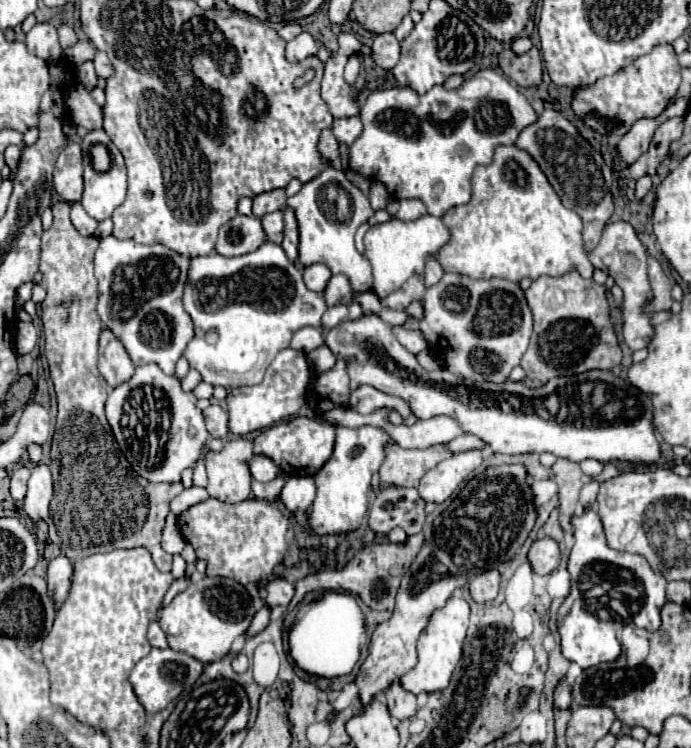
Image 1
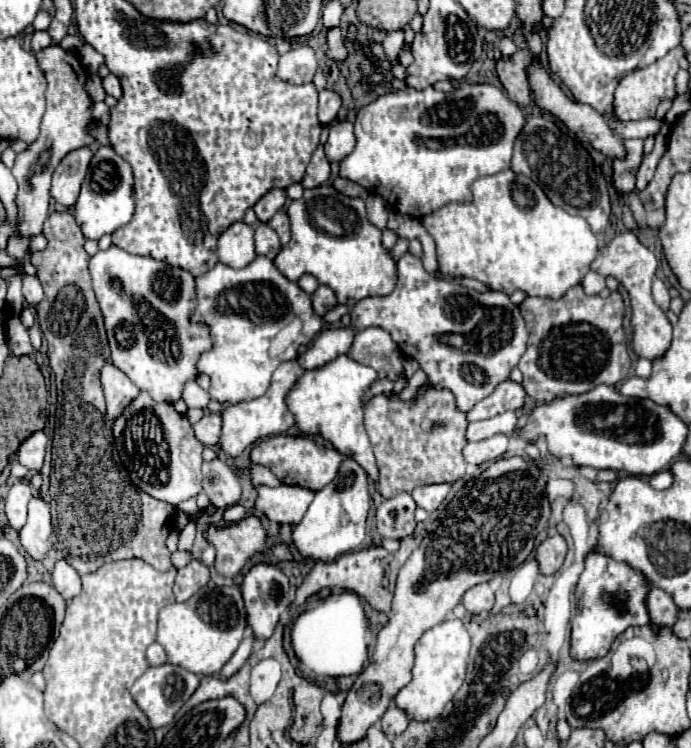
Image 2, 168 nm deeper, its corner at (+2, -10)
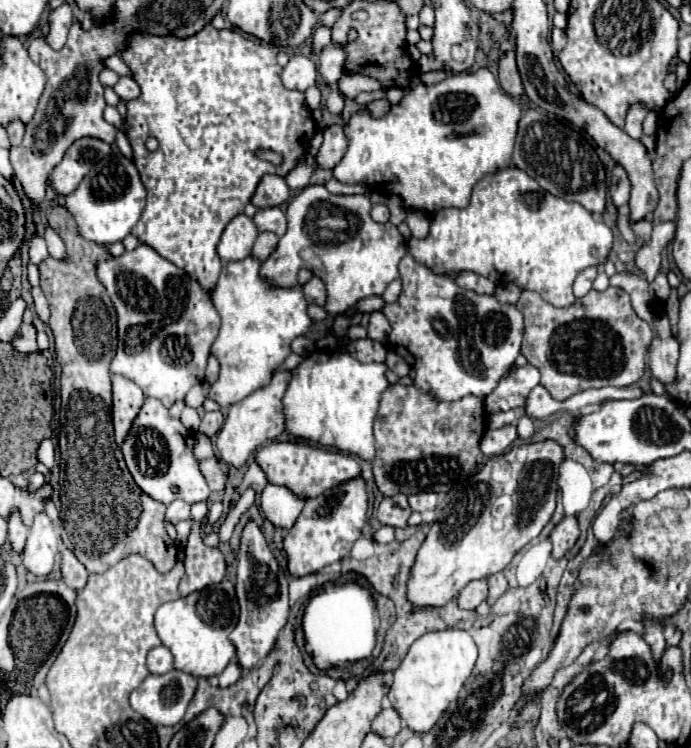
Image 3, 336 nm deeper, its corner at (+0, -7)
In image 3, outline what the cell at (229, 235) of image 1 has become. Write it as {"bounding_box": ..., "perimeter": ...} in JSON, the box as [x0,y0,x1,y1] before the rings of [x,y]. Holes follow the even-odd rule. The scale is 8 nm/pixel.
{"bounding_box":[218,214,258,262],"perimeter":[[[246,214],[234,216],[228,222],[228,226],[224,228],[224,234],[218,242],[220,258],[226,262],[244,260],[246,256],[250,256],[256,236],[258,236],[258,230],[256,230],[252,218],[248,218]]]}

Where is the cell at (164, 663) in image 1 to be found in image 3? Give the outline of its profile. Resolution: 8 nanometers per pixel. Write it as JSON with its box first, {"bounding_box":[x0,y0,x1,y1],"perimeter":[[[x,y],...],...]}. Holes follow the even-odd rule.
{"bounding_box":[130,670,196,726],"perimeter":[[[170,670],[166,674],[160,674],[160,676],[154,676],[150,674],[132,694],[130,694],[130,706],[142,714],[150,724],[154,726],[174,726],[182,720],[186,708],[188,708],[188,702],[192,700],[194,696],[194,690],[196,690],[196,678],[182,672],[182,670]]]}

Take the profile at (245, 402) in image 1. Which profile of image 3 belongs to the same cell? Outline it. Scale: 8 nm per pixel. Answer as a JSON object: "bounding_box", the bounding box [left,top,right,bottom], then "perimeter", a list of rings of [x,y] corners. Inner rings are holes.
{"bounding_box":[216,372,290,468],"perimeter":[[[276,372],[270,380],[268,386],[258,388],[254,394],[250,394],[248,398],[244,398],[242,402],[236,402],[230,406],[230,412],[226,416],[226,422],[222,426],[222,430],[218,432],[218,440],[216,440],[216,450],[218,456],[234,466],[240,468],[246,464],[248,456],[264,446],[266,442],[278,438],[284,432],[284,416],[282,416],[282,396],[286,392],[290,380],[290,372]]]}

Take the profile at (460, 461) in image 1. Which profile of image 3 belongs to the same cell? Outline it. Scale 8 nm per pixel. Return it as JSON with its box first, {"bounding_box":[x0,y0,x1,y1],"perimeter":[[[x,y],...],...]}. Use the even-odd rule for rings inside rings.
{"bounding_box":[408,492,438,512],"perimeter":[[[420,492],[420,494],[412,494],[408,496],[410,508],[414,512],[424,512],[424,510],[434,510],[436,502],[438,502],[438,494],[436,492]]]}

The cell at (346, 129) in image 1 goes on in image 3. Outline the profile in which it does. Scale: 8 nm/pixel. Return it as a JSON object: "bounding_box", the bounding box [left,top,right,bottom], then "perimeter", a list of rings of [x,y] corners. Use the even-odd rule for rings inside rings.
{"bounding_box":[316,126,348,168],"perimeter":[[[328,126],[324,130],[324,142],[316,154],[316,164],[318,168],[334,168],[344,152],[348,148],[348,140],[344,136],[344,128],[342,126]]]}

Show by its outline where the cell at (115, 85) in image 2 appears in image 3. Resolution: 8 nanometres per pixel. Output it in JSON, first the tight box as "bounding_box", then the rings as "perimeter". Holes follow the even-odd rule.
{"bounding_box":[114,76,140,102],"perimeter":[[[122,76],[122,78],[118,80],[118,84],[114,86],[114,90],[116,90],[116,94],[118,94],[122,100],[126,100],[126,102],[140,96],[140,86],[138,86],[136,80],[132,80],[130,76]]]}

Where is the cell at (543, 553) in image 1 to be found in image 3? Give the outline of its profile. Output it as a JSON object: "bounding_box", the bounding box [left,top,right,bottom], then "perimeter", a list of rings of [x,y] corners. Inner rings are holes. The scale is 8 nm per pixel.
{"bounding_box":[550,516,580,558],"perimeter":[[[564,516],[562,522],[552,530],[550,540],[552,540],[552,556],[554,558],[562,558],[578,540],[580,536],[580,526],[576,516]]]}

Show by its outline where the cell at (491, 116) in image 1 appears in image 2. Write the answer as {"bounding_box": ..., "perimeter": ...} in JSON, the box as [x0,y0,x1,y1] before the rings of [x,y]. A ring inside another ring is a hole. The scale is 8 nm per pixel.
{"bounding_box":[340,83,526,217],"perimeter":[[[460,83],[454,93],[442,93],[434,87],[426,87],[424,91],[414,91],[410,87],[392,91],[358,111],[354,121],[356,147],[340,163],[340,177],[362,185],[374,195],[380,195],[398,213],[424,217],[450,201],[470,201],[470,185],[474,179],[508,169],[514,141],[524,123],[526,119],[522,109],[510,101],[504,91],[486,83]]]}

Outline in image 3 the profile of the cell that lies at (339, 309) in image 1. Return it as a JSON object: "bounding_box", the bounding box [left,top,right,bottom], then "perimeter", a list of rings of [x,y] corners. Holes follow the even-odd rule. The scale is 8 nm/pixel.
{"bounding_box":[382,279,402,303],"perimeter":[[[396,279],[388,285],[388,288],[382,295],[382,298],[384,298],[384,301],[386,303],[394,303],[398,299],[401,290],[402,290],[401,280]]]}

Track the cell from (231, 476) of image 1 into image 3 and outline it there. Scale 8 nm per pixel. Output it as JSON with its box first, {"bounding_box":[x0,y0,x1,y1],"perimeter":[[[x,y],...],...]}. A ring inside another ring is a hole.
{"bounding_box":[200,458,226,490],"perimeter":[[[208,458],[208,460],[200,460],[200,472],[206,478],[210,490],[224,490],[226,478],[220,470],[220,464],[216,458]]]}

